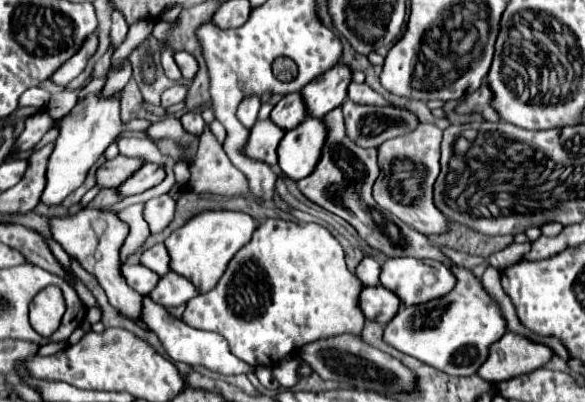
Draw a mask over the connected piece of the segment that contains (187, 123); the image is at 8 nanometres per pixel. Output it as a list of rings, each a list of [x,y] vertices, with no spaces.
[[[197,110],[187,112],[187,114],[185,114],[185,120],[183,120],[181,124],[183,124],[183,130],[185,130],[185,132],[195,134],[195,136],[199,136],[199,134],[203,132],[203,128],[205,128],[205,122],[203,122],[203,118],[199,116]]]

